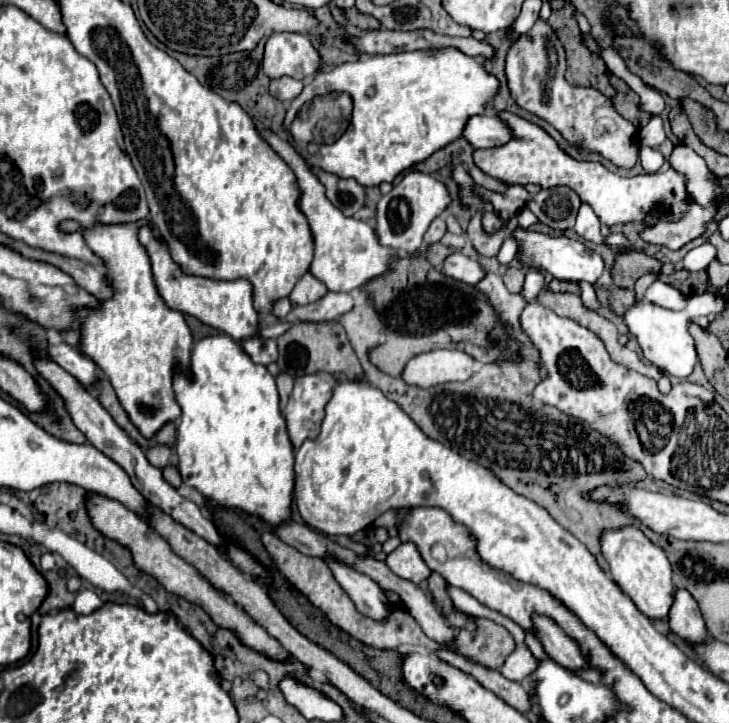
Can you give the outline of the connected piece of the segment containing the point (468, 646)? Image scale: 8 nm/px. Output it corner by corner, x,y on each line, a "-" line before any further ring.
478,619
478,631
458,631
460,655
488,669
500,669
504,659
514,651
512,635
498,623

